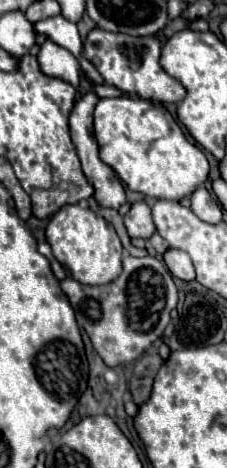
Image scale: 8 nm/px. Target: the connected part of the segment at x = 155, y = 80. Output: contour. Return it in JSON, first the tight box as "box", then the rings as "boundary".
{"box":[84,28,186,102],"boundary":[[[94,28],[84,42],[84,58],[90,60],[102,74],[104,82],[146,100],[156,102],[180,102],[186,96],[184,86],[168,76],[160,66],[160,42],[154,36],[126,36]]]}

